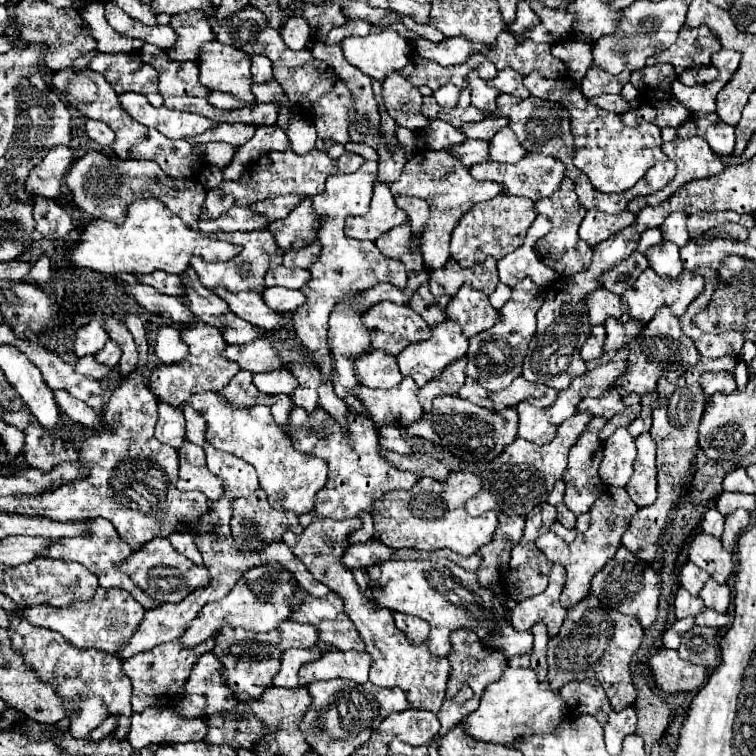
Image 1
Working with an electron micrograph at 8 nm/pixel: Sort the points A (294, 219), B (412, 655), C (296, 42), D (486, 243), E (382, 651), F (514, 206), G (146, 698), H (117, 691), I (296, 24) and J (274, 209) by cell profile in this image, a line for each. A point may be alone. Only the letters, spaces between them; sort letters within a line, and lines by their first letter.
A
B E
C I
D F
G
H
J

